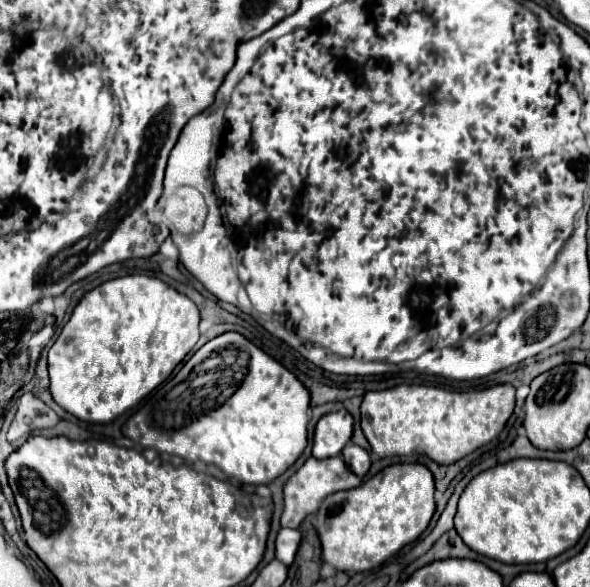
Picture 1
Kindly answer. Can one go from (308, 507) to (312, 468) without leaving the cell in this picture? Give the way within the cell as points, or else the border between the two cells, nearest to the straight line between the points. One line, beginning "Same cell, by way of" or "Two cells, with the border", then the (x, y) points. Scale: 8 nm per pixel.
Same cell, by way of (309, 488)

